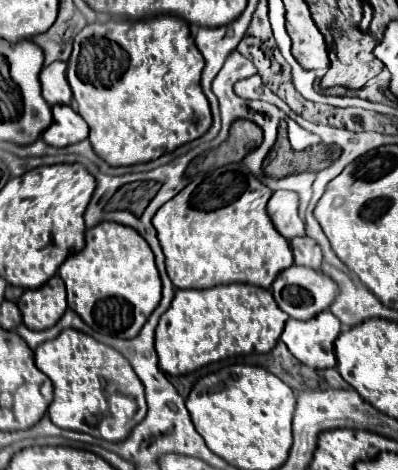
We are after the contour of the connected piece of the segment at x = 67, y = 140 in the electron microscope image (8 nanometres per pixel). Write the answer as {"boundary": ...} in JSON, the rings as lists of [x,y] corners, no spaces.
{"boundary":[[[55,106],[53,108],[53,124],[45,130],[43,140],[49,146],[65,148],[77,144],[89,136],[89,126],[71,106]]]}

